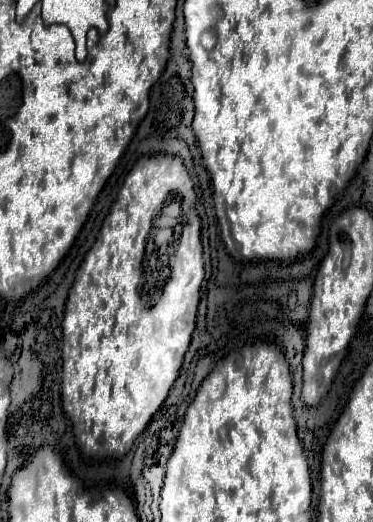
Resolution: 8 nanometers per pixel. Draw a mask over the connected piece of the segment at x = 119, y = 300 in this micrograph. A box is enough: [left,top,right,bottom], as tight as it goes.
[61,153,205,457]

